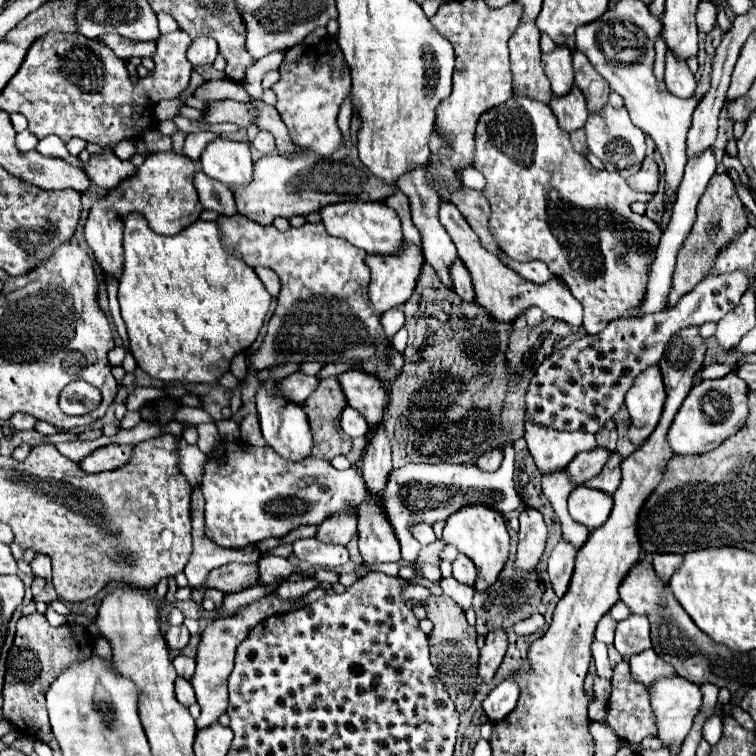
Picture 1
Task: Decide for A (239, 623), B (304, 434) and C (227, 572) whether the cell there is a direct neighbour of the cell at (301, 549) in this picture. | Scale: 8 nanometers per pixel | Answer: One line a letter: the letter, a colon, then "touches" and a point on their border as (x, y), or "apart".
A: apart
B: apart
C: apart

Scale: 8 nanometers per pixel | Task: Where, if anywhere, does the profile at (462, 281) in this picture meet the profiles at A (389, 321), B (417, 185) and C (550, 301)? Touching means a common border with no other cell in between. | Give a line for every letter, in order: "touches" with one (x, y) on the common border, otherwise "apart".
A: apart
B: touches (450, 275)
C: touches (470, 277)

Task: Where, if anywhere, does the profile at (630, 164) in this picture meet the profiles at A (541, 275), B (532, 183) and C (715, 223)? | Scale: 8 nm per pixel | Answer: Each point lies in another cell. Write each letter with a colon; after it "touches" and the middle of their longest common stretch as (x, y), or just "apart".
A: apart
B: touches (615, 172)
C: apart

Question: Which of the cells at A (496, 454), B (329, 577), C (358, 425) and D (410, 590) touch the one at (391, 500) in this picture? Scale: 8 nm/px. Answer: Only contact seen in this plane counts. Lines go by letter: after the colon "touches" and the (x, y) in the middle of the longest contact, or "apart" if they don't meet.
A: touches (495, 469)
B: apart
C: apart
D: apart

